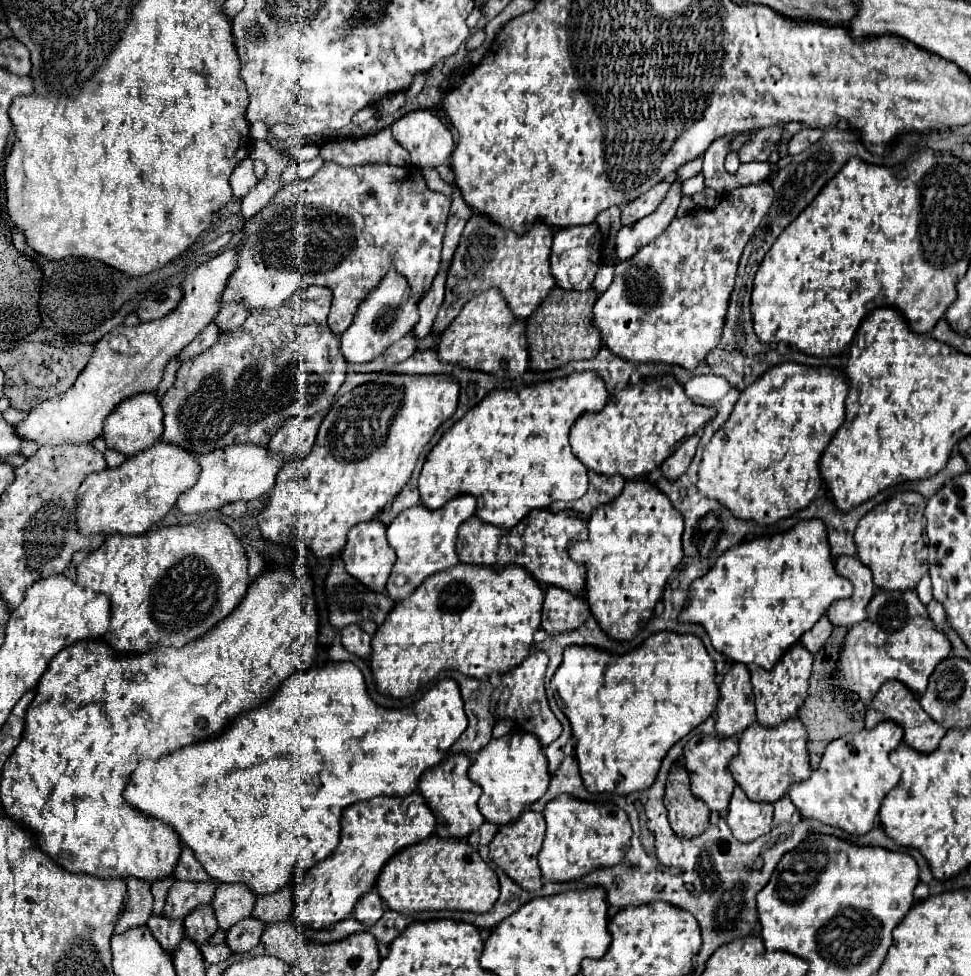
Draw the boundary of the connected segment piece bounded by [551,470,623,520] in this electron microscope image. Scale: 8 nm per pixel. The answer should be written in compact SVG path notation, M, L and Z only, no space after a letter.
M589 472L589 490L583 498L571 502L571 504L553 504L551 506L551 512L559 512L559 510L575 510L575 512L581 512L581 516L587 520L589 514L593 512L593 508L597 508L599 504L609 504L613 502L613 498L617 498L617 494L621 494L623 488L611 488L605 486L607 482L607 476L603 474L597 474L597 472Z

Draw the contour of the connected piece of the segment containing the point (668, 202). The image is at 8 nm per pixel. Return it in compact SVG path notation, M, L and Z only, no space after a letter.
M673 182L669 194L665 200L659 204L659 208L651 214L645 216L641 222L635 222L631 226L623 226L615 238L617 242L617 260L629 260L641 246L653 242L675 218L677 206L681 202L681 182Z

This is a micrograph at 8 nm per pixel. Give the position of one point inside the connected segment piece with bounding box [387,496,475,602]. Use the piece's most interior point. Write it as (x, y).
(424, 542)

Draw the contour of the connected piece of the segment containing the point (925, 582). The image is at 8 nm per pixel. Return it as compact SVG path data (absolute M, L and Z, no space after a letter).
M923 576L921 578L921 582L919 582L919 586L917 586L917 596L919 596L919 600L927 606L933 598L931 598L931 580L929 580L929 576Z

